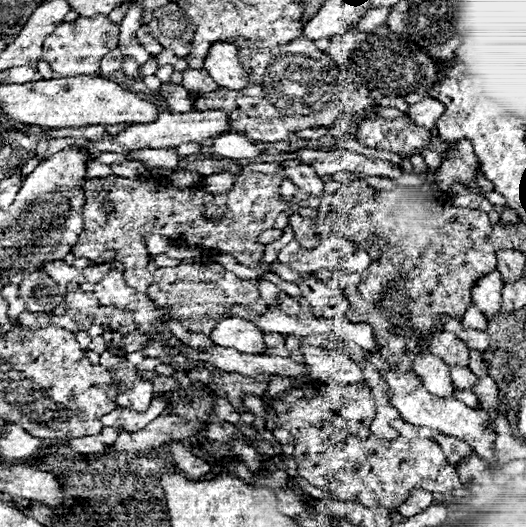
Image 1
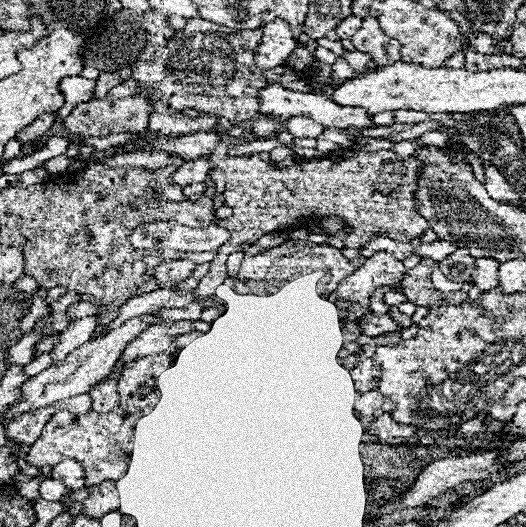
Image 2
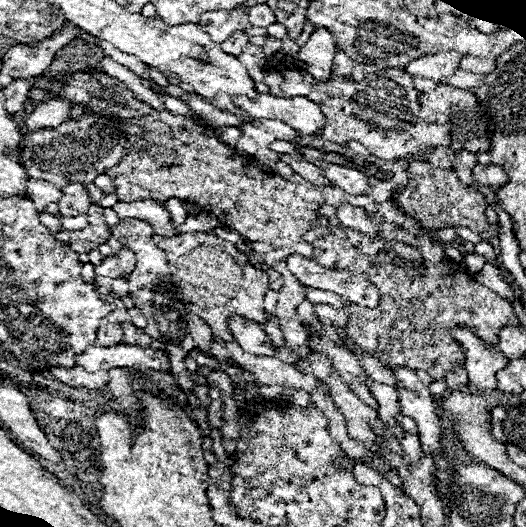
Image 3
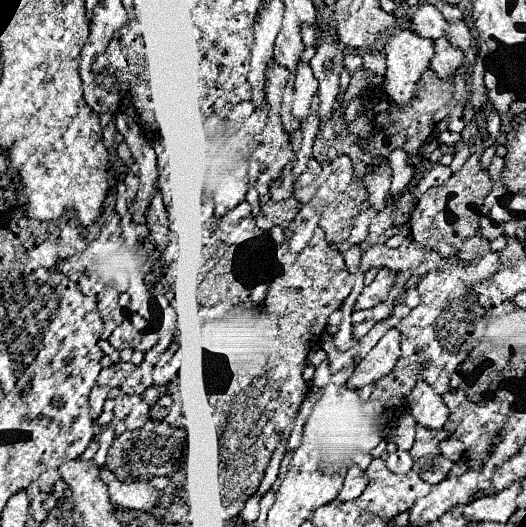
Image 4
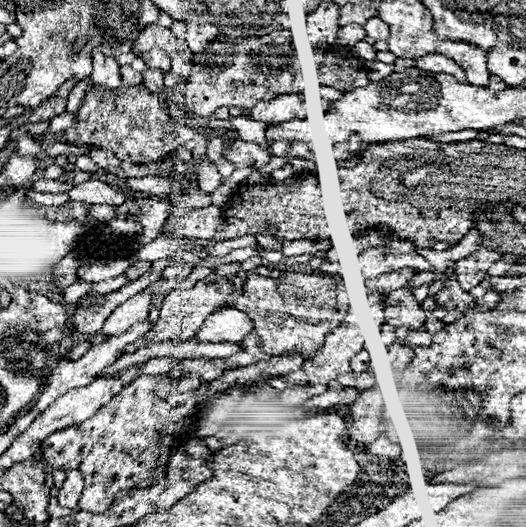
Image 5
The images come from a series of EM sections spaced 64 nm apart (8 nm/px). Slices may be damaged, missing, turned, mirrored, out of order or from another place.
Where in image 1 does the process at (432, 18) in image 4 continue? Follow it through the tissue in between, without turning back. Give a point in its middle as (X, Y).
(515, 296)

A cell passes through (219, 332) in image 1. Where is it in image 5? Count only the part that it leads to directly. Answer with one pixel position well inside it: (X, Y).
(231, 325)

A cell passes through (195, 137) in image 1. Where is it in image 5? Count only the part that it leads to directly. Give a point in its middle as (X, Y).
(283, 108)

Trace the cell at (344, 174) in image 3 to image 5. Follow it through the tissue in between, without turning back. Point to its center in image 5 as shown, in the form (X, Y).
(244, 155)

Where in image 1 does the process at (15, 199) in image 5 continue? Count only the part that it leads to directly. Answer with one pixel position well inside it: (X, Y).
(510, 263)

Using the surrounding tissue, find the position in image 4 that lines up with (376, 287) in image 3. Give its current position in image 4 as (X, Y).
(355, 172)

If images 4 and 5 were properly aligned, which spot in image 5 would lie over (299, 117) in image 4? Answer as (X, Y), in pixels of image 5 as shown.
(143, 311)

